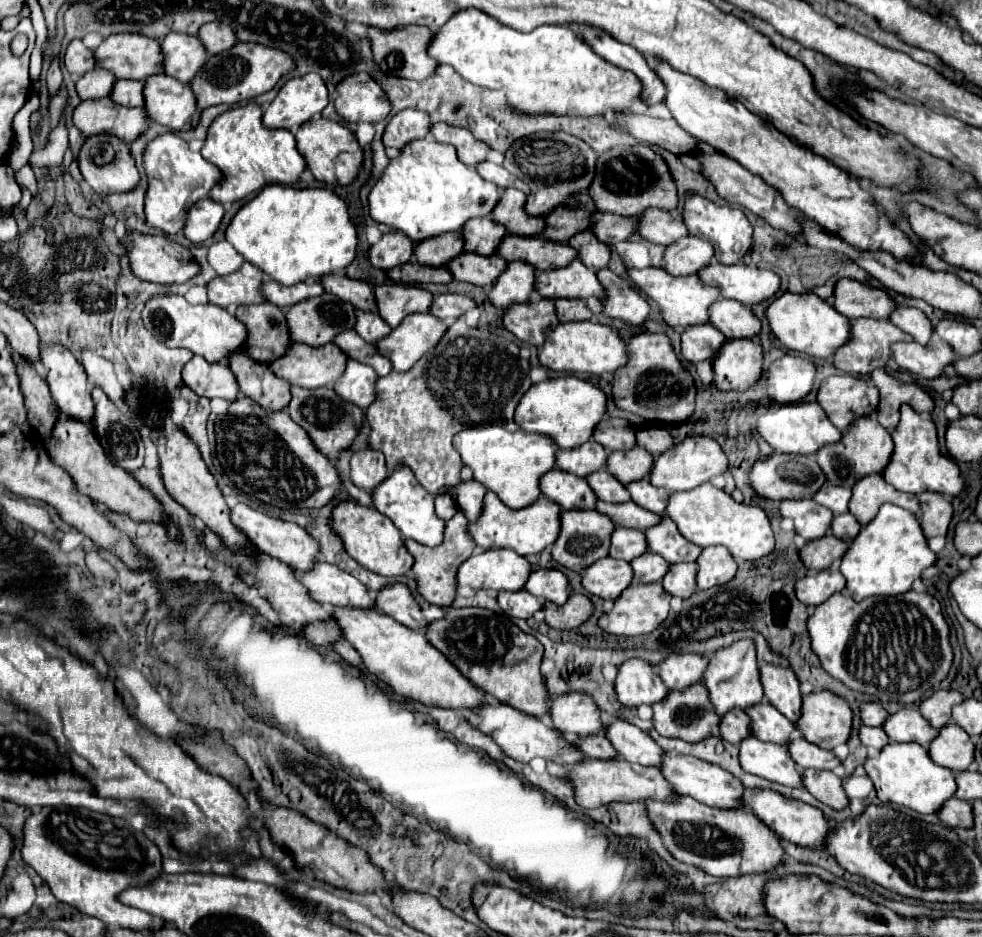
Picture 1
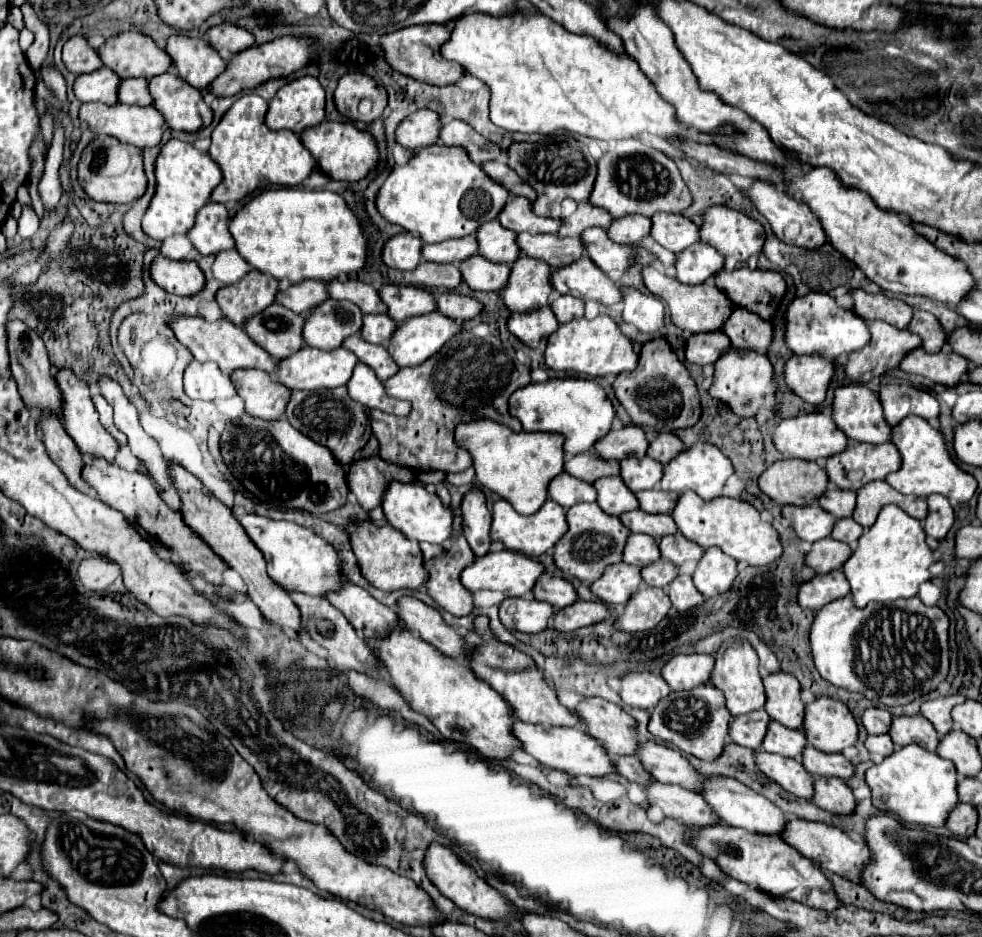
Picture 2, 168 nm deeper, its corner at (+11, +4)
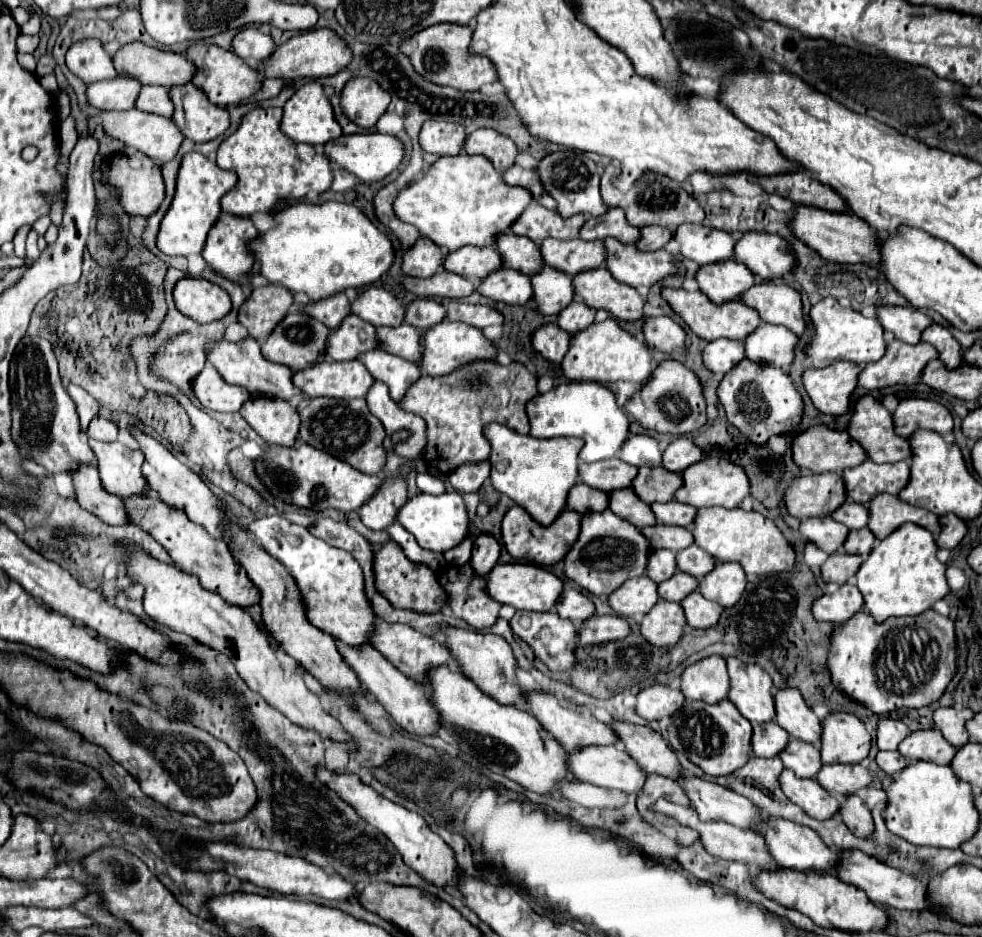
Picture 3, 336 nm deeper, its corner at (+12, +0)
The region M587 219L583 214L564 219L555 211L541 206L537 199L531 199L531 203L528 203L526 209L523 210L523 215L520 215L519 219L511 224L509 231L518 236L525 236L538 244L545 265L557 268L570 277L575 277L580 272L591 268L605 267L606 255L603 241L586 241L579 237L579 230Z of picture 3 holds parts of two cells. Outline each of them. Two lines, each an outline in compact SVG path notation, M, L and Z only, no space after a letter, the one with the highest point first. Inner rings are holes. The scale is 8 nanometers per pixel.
M531 199L531 203L523 210L523 215L511 224L509 231L518 236L525 236L538 245L545 238L572 240L579 237L579 230L587 219L583 214L564 219L555 211L541 206L537 199Z
M580 237L572 240L545 238L539 246L545 265L557 268L570 277L591 268L605 267L603 241L586 241Z

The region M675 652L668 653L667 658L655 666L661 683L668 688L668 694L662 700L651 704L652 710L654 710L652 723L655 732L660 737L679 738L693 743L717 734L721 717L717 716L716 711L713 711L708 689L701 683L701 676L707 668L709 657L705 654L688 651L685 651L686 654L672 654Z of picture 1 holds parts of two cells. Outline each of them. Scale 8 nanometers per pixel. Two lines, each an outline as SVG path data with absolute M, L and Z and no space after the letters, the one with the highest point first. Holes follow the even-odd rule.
M685 651L686 654L672 654L675 652L668 653L667 658L655 666L661 683L664 683L668 691L701 683L701 676L707 668L709 657L688 651Z
M702 683L691 684L680 690L669 690L668 694L654 704L652 723L658 735L667 738L679 738L687 742L704 740L717 734L720 716L713 711L712 703L708 697L708 689Z

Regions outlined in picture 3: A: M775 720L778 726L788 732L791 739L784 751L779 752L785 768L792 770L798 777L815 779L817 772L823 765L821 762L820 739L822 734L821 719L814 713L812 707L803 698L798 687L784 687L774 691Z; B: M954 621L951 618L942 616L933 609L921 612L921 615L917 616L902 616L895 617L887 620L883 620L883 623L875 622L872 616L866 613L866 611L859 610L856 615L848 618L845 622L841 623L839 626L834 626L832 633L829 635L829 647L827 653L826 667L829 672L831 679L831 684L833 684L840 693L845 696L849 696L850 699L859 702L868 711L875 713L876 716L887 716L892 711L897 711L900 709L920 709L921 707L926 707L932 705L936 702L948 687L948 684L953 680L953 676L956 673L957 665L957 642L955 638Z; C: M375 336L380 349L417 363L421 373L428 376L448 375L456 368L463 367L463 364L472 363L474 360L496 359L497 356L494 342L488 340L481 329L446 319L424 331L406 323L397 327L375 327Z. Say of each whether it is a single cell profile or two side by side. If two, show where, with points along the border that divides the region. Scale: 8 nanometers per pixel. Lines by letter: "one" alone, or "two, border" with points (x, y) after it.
A: two, border (791, 737), (798, 737), (809, 742), (819, 742)
B: one
C: two, border (423, 331), (421, 337), (422, 352), (418, 363)

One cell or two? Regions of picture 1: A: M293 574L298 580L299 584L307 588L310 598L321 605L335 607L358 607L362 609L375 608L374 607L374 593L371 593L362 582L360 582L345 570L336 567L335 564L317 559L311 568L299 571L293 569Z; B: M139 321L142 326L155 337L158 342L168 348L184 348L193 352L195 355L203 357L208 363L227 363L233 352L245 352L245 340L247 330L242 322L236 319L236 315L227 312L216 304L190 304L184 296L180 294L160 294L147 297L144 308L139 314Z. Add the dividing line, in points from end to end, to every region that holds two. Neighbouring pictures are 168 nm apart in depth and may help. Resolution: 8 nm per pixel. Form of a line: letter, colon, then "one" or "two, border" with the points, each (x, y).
A: one
B: one

